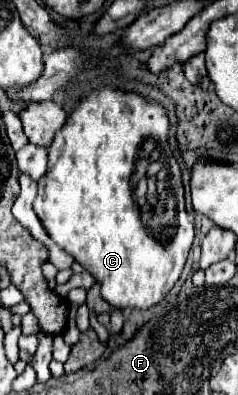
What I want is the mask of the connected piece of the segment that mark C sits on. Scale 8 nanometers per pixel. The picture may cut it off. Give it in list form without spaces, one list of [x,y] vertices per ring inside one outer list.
[[[104,88],[84,98],[66,126],[56,132],[48,150],[48,170],[38,180],[34,210],[48,236],[96,278],[102,298],[114,310],[146,310],[160,304],[178,282],[194,240],[194,224],[188,220],[180,168],[168,144],[168,126],[170,122],[162,106],[138,94]]]

